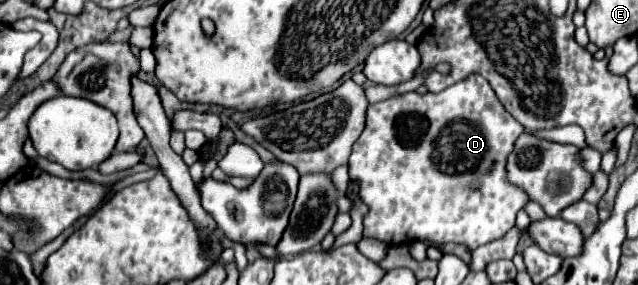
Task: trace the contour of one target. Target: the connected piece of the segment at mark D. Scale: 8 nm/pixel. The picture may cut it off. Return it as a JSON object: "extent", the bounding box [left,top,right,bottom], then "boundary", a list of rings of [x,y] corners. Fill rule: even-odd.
{"extent":[348,73,528,249],"boundary":[[[472,73],[440,93],[404,93],[370,105],[366,129],[354,143],[348,163],[350,179],[360,183],[360,199],[368,205],[364,237],[374,237],[388,245],[412,243],[414,239],[430,239],[434,243],[452,241],[464,243],[470,249],[504,237],[514,227],[516,213],[528,203],[528,195],[504,179],[506,157],[522,131],[524,127],[502,107],[490,83],[480,73]]]}

